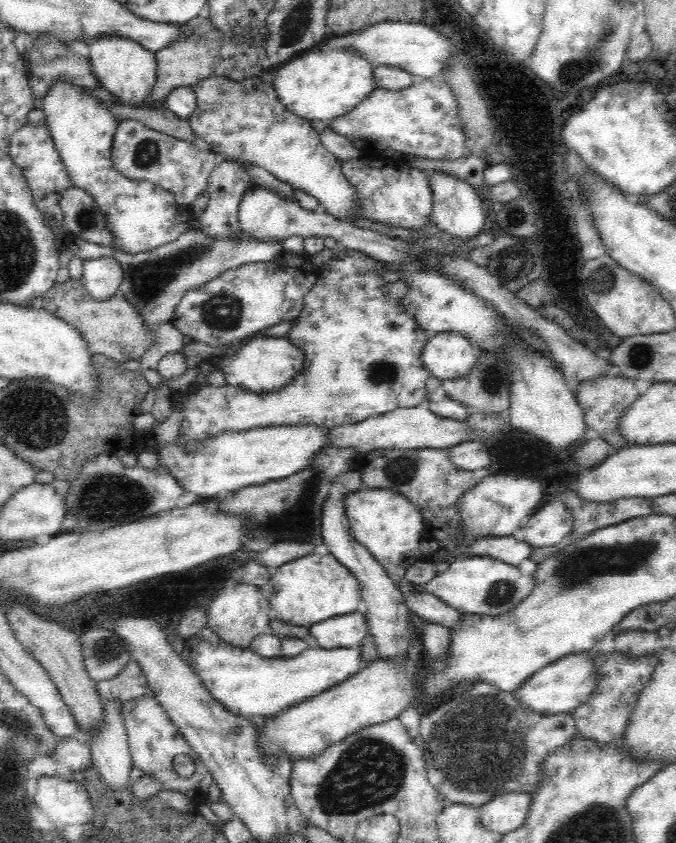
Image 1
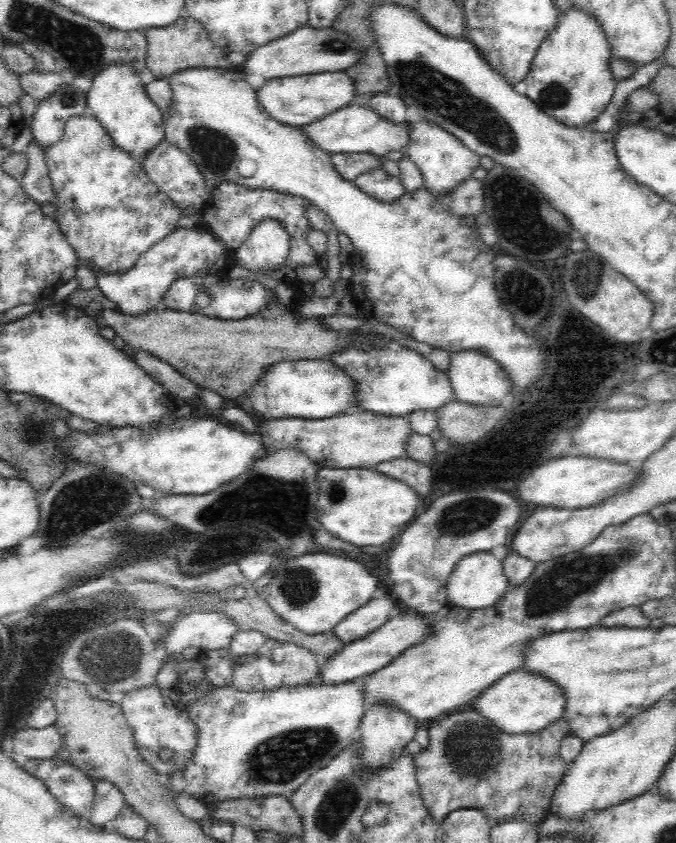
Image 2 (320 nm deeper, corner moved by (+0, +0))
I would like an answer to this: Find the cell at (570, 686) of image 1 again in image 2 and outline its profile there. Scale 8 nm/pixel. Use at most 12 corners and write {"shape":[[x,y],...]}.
{"shape":[[524,669],[504,674],[474,708],[504,734],[563,718],[564,691]]}

